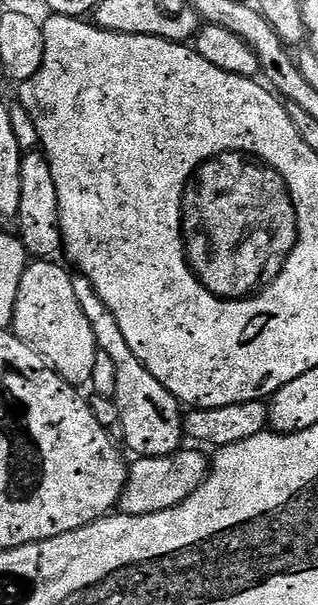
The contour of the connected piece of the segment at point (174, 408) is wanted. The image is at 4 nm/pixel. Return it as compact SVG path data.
M74 276L74 289L76 302L80 302L80 310L84 310L84 318L88 318L88 326L92 326L92 334L98 343L98 351L108 354L116 366L116 384L112 395L118 404L120 422L123 423L123 441L125 447L135 453L135 457L144 456L170 456L183 447L184 441L184 408L178 399L171 394L164 385L153 376L132 354L132 346L128 346L120 325L112 315L112 310L104 306L100 294L85 276Z

